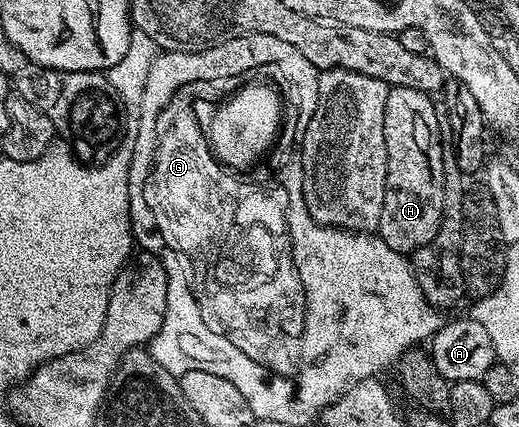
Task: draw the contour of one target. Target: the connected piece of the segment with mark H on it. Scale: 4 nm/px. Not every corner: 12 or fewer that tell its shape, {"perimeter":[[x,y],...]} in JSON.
{"perimeter":[[391,88],[377,235],[413,254],[440,230],[435,101]]}

